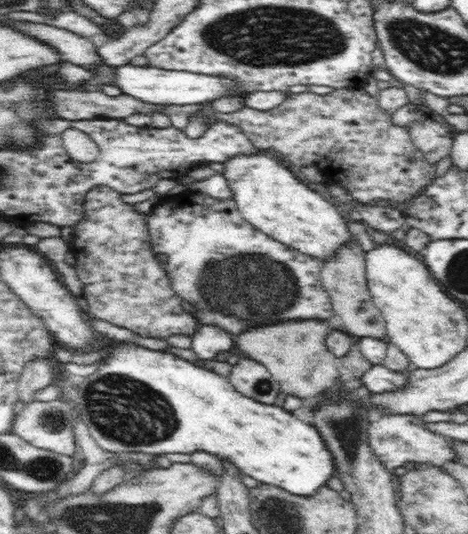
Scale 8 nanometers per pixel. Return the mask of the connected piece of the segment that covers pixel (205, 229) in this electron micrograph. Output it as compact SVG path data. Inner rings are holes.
M186 190L159 202L159 206L151 210L151 216L146 217L146 224L149 224L147 232L151 232L149 240L153 242L151 252L167 256L167 262L163 267L169 274L168 279L173 284L173 290L177 292L179 298L193 300L199 314L207 316L207 318L197 318L201 324L215 324L230 335L239 335L243 332L243 320L253 326L253 324L275 324L275 322L283 323L301 320L301 318L327 321L334 316L332 300L320 283L324 262L291 249L257 230L243 218L232 198L218 201L204 193ZM195 284L201 284L205 300L219 312L209 310L207 302L199 302L203 300L203 296L199 294Z

